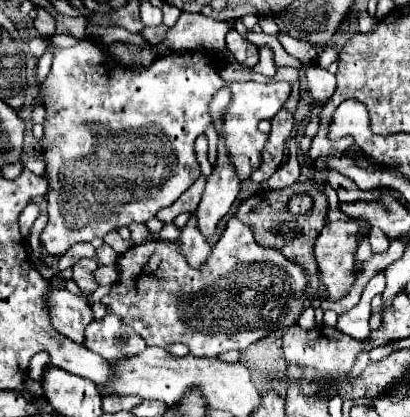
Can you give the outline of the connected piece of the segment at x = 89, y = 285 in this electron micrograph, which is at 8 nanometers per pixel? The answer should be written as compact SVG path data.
M81 259L81 261L77 261L73 265L73 275L71 277L81 287L81 291L85 295L89 295L89 293L93 293L97 289L97 283L93 279L95 269L97 269L97 263L93 259Z

